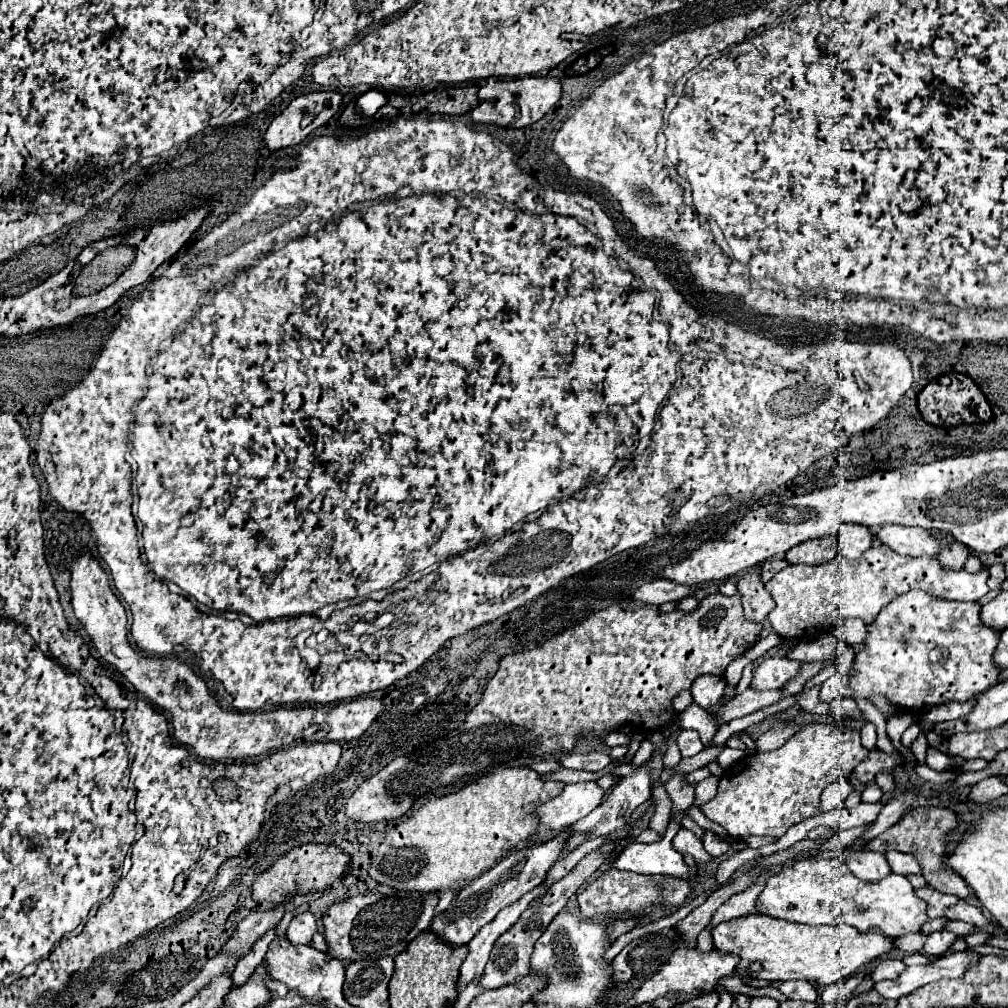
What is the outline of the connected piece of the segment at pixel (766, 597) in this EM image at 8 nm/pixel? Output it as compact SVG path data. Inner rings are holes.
M751 570L749 574L741 576L737 582L737 590L743 596L745 616L753 622L763 622L767 618L767 614L775 608L771 594L765 590L765 586L761 582L759 570Z

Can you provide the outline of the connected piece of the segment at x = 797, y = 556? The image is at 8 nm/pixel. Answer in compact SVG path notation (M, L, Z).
M835 536L829 538L813 538L807 540L787 552L789 564L823 564L839 554L839 542L835 542Z

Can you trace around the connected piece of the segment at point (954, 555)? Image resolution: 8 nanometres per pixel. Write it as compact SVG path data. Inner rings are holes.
M953 542L947 548L939 550L939 562L943 564L943 568L951 568L951 570L961 570L969 558L969 550L967 546L963 546L961 542Z

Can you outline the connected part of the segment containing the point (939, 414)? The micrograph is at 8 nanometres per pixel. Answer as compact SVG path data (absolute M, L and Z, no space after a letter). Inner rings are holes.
M951 372L951 374L945 374L945 376L929 382L917 394L917 408L923 416L923 420L929 424L935 424L935 426L959 426L965 422L977 422L977 420L987 422L987 420L991 420L991 406L989 406L987 398L979 400L979 402L975 402L975 398L985 398L981 394L981 390L975 386L975 382L965 374Z

